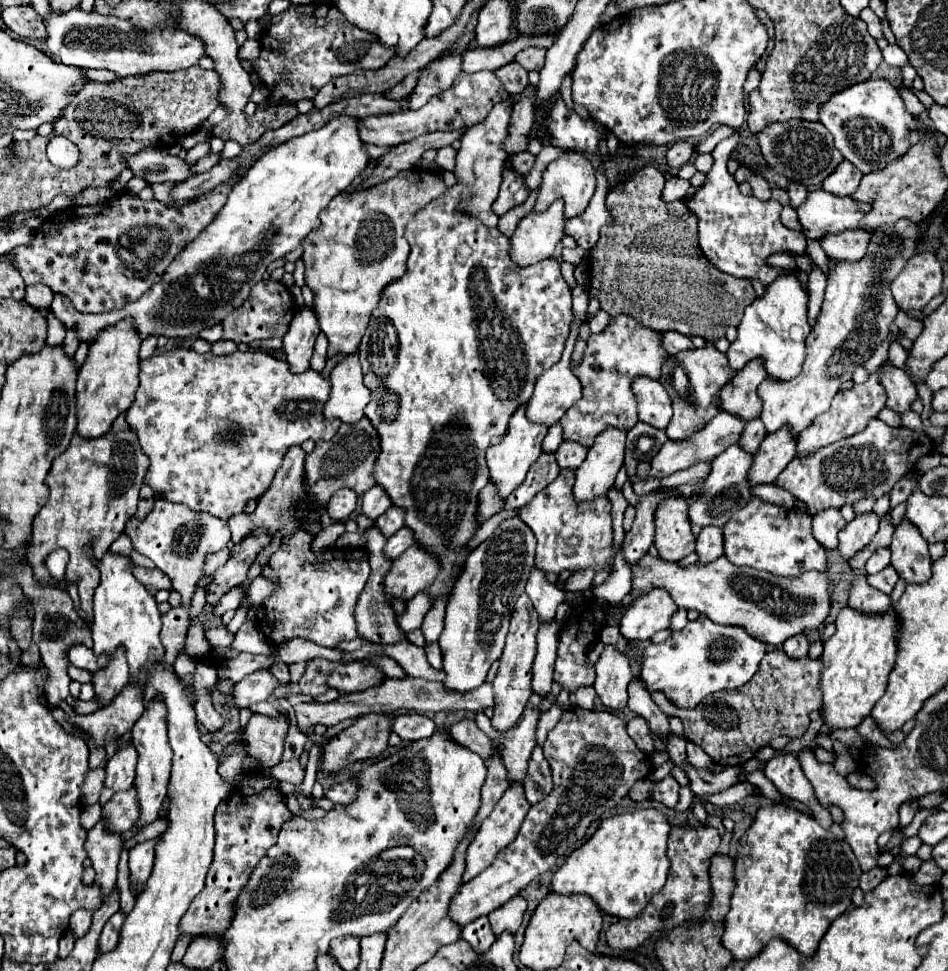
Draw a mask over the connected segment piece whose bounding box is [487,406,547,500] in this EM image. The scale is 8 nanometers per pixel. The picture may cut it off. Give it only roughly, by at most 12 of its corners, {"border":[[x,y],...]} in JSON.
{"border":[[521,406],[487,448],[489,480],[507,496],[541,454],[547,426]]}

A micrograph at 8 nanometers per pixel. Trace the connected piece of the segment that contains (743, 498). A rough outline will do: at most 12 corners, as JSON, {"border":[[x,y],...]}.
{"border":[[729,446],[713,460],[693,526],[725,526],[749,498],[753,458]]}

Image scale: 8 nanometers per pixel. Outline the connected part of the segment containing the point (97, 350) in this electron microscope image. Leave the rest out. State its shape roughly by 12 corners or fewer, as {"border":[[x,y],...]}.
{"border":[[105,328],[77,376],[77,434],[99,438],[139,386],[141,340]]}

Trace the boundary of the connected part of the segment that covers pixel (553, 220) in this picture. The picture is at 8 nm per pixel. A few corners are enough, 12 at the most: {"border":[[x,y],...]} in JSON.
{"border":[[561,200],[527,214],[509,238],[523,268],[551,258],[563,238]]}

